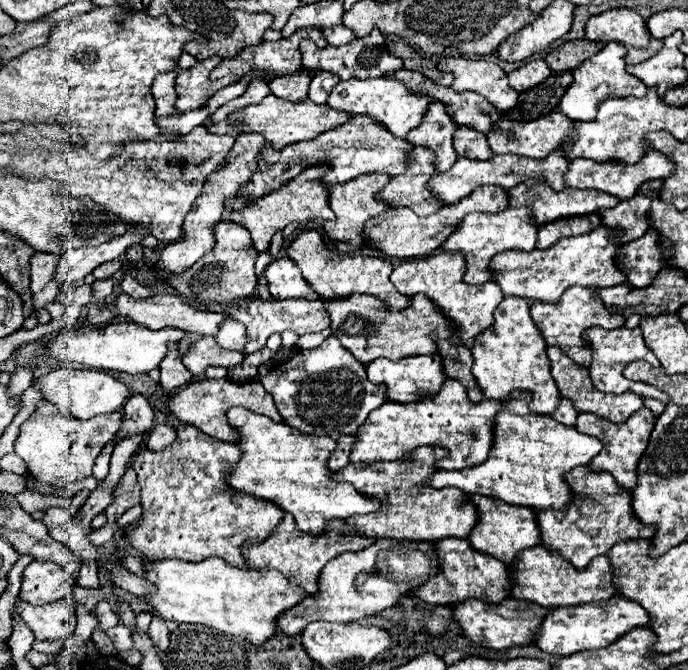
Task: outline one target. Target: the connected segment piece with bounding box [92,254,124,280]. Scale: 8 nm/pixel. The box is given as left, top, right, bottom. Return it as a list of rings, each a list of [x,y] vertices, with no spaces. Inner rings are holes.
[[[121,254],[118,258],[113,261],[105,262],[99,265],[92,274],[96,277],[97,280],[107,279],[112,276],[115,272],[121,269],[121,261],[124,258],[124,254]]]

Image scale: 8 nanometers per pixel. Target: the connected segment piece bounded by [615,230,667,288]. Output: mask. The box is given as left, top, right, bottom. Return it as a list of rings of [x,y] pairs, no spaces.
[[[649,230],[645,232],[645,236],[623,244],[615,254],[615,264],[627,274],[631,288],[649,286],[657,272],[667,266],[665,260],[657,256],[657,240],[653,240],[653,232]]]

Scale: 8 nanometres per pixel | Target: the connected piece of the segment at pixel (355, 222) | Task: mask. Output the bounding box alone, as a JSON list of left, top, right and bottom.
[315,174,389,254]

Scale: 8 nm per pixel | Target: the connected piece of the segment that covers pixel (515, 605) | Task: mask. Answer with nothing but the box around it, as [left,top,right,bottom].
[453,596,549,650]

